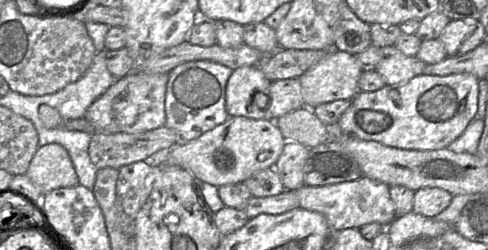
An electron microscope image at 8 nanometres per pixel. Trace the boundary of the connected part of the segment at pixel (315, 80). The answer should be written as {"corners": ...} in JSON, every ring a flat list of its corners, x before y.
{"corners":[[332,50,322,60,299,76,304,106,313,109,319,104,340,99,352,100,359,92,358,81,362,70,354,55]]}

